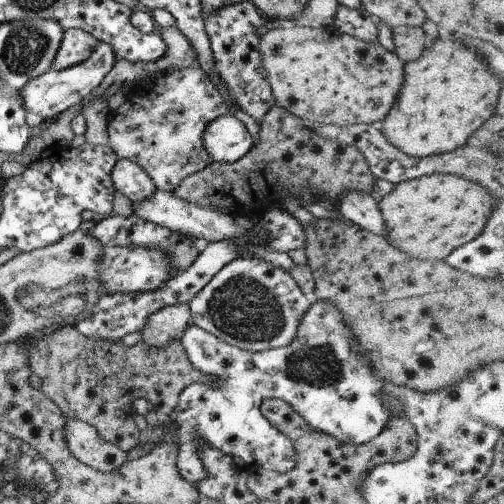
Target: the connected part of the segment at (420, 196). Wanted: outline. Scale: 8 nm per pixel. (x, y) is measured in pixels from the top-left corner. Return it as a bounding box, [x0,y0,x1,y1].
[377,173,494,261]

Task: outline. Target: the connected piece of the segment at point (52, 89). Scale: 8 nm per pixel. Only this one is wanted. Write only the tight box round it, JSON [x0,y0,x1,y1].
[20,43,116,119]

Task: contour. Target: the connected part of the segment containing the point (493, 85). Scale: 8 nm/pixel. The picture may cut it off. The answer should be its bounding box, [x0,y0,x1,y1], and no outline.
[380,34,500,158]

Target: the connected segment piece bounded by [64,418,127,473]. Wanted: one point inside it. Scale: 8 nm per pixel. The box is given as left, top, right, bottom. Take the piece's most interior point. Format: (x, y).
(85, 444)

